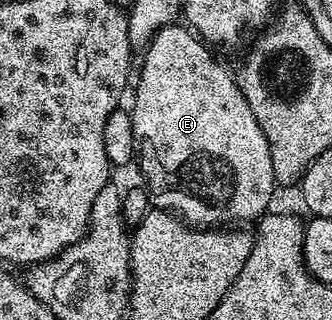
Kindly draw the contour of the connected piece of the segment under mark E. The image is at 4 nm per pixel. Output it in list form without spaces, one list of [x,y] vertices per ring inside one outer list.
[[[172,25],[161,29],[151,38],[142,52],[143,68],[140,71],[138,68],[137,71],[139,84],[135,87],[135,104],[129,107],[137,164],[139,163],[139,171],[143,174],[148,189],[151,190],[150,206],[160,211],[170,211],[171,214],[178,215],[184,223],[190,223],[192,227],[200,229],[219,229],[224,225],[247,225],[250,219],[258,220],[268,210],[270,197],[277,188],[273,173],[273,157],[269,157],[271,148],[269,141],[265,141],[265,133],[261,133],[261,125],[257,125],[257,117],[253,117],[253,109],[249,109],[249,103],[245,101],[238,83],[235,82],[234,74],[230,70],[227,72],[211,54],[213,54],[212,48],[186,26]]]

